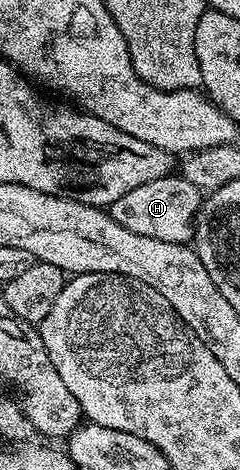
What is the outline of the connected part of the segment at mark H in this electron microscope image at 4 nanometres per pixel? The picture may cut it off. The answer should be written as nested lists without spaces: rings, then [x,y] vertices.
[[[169,175],[134,187],[134,191],[122,195],[122,199],[114,199],[106,211],[114,223],[122,223],[122,227],[134,231],[134,235],[150,235],[150,239],[162,239],[162,243],[182,245],[193,240],[201,200],[202,190],[198,186],[187,182],[181,175]]]

